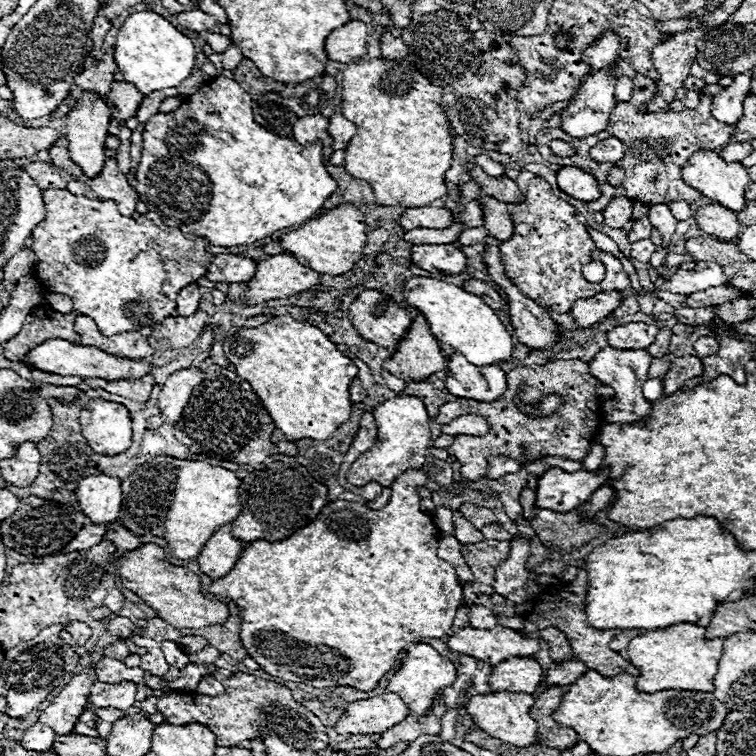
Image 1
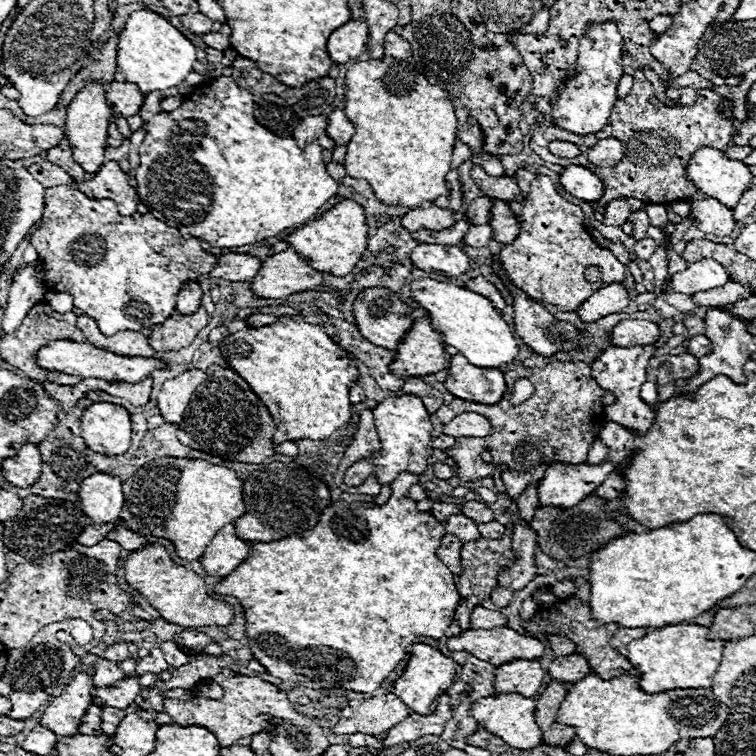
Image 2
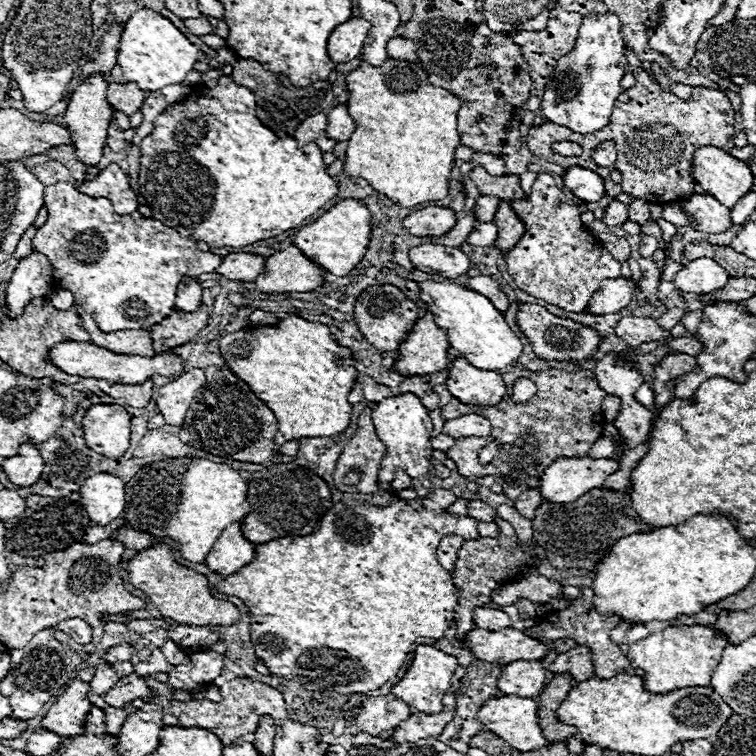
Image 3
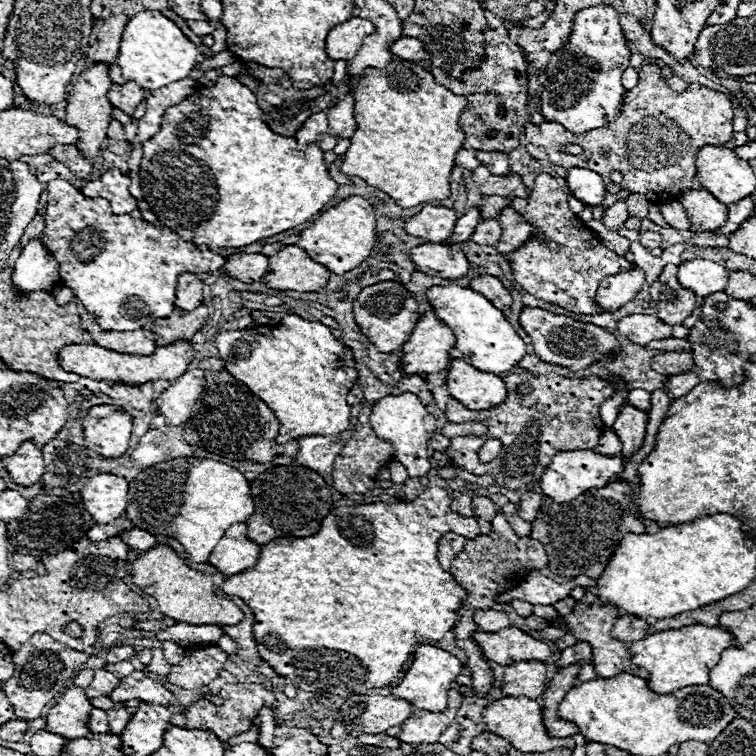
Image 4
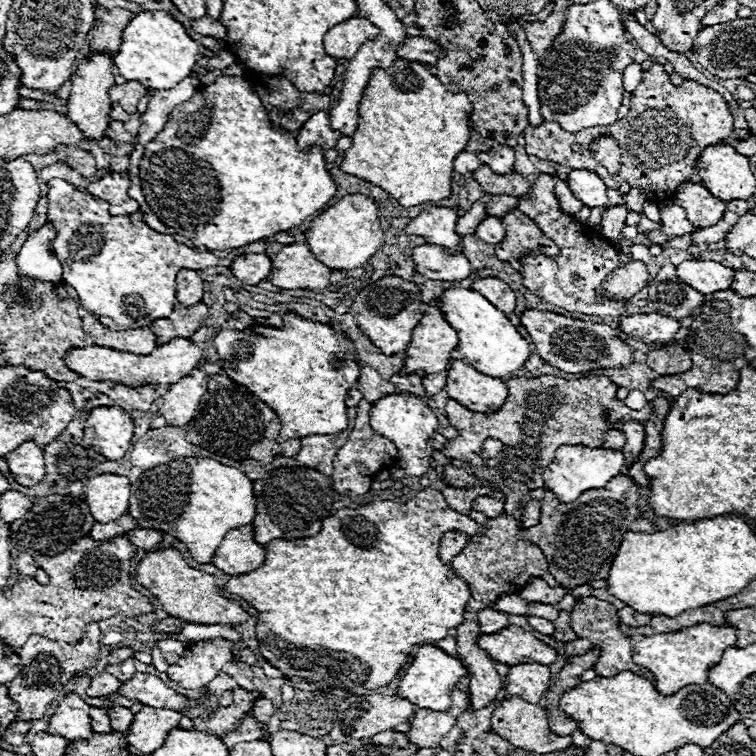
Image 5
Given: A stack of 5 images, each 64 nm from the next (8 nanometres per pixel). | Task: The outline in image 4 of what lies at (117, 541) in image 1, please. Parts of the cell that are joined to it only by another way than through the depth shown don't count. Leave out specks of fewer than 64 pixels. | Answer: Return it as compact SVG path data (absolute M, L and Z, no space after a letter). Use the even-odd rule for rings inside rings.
M136 528L126 530L126 532L120 532L118 538L122 538L130 548L134 548L134 550L142 550L142 552L150 550L152 546L156 546L156 536L152 536L150 532L136 530Z

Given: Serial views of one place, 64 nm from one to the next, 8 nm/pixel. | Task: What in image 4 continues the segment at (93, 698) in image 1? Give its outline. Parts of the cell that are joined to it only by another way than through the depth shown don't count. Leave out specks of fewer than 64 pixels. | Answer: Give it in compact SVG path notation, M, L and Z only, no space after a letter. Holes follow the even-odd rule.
M134 670L130 676L120 680L118 688L114 692L110 692L108 698L112 702L116 702L116 704L122 704L126 700L138 698L138 700L148 702L148 704L162 704L162 706L166 706L166 704L170 704L174 700L174 694L168 692L158 682L150 680L144 672Z

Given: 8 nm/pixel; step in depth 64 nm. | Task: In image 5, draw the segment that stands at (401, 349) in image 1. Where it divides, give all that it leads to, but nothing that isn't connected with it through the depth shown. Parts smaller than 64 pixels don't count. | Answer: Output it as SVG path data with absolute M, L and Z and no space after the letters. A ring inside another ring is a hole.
M428 306L420 324L412 332L412 340L406 346L404 370L408 374L436 374L448 368L450 352L458 346L458 336L450 324L446 324L442 312L436 306Z

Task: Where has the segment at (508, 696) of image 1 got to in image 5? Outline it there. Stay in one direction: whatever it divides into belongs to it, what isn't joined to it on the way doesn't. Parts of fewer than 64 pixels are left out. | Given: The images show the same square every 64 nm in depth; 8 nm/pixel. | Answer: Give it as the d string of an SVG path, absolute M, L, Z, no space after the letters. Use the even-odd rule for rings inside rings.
M510 696L508 700L502 700L492 716L490 716L490 730L506 740L510 740L514 746L522 748L522 750L530 750L530 752L538 752L538 754L546 754L546 752L556 752L562 748L572 746L572 738L570 736L554 736L548 728L548 718L546 718L546 710L540 704L530 704L518 696Z

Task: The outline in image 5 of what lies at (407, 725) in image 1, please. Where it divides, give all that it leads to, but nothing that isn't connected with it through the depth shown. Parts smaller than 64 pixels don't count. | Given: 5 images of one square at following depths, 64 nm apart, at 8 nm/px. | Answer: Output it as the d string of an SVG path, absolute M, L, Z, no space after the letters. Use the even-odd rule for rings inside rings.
M454 690L452 692L452 708L446 712L426 712L418 710L416 716L412 716L408 720L410 730L406 732L406 738L420 746L420 748L434 748L440 744L442 736L446 736L446 732L456 724L458 716L466 710L468 704L468 694L462 690Z

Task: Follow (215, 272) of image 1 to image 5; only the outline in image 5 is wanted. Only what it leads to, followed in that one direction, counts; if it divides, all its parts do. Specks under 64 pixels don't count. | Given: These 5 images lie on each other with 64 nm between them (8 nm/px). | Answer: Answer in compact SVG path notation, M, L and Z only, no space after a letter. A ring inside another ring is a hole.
M240 254L230 264L230 270L246 284L260 284L272 272L272 260L266 254Z

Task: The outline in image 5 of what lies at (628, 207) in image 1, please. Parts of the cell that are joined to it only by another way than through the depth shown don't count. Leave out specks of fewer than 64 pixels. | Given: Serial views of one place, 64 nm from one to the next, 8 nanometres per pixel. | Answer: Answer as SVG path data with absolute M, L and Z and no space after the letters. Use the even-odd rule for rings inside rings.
M618 204L618 206L606 208L606 212L602 214L602 234L608 240L618 240L620 238L620 230L626 224L626 216L628 216L626 204Z

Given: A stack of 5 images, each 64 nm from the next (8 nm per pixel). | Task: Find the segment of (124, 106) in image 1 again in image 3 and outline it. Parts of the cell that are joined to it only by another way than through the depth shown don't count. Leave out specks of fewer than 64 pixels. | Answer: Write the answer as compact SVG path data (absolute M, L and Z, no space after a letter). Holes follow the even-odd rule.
M134 82L128 84L108 84L108 102L114 110L126 112L126 116L132 116L140 110L142 102L148 98L148 92L142 92Z

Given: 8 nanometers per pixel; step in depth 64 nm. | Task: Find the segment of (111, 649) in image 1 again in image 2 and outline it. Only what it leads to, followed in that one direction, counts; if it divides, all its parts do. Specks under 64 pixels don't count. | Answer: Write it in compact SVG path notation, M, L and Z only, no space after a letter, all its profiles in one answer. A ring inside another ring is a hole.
M118 642L118 644L108 646L106 652L104 652L104 658L106 658L106 660L116 660L116 662L122 662L122 660L130 658L128 644L126 644L126 642Z

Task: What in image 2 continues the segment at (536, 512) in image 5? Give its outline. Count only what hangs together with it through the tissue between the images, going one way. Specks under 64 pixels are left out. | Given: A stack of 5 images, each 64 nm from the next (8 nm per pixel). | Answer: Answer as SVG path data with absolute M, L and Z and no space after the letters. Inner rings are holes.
M530 484L530 486L520 494L520 498L516 500L516 504L518 504L518 512L520 512L520 516L522 516L526 522L530 522L530 520L534 518L536 508L538 508L536 484Z

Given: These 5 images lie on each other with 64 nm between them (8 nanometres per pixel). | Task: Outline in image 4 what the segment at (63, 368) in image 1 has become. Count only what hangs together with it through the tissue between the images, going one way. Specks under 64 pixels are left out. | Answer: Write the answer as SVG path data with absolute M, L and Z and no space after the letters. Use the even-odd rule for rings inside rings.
M174 342L170 346L156 348L152 356L138 356L138 354L120 354L114 350L106 350L96 344L66 344L58 350L58 362L66 372L74 372L84 378L94 380L112 380L122 384L146 384L152 380L176 380L188 370L194 352L190 342Z

